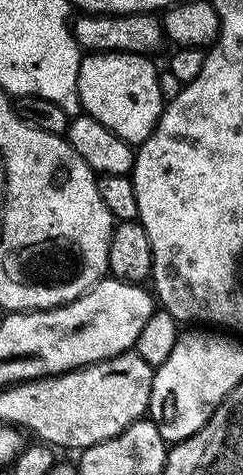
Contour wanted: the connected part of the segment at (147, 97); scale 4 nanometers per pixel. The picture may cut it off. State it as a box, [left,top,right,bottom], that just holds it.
[78,53,166,144]

